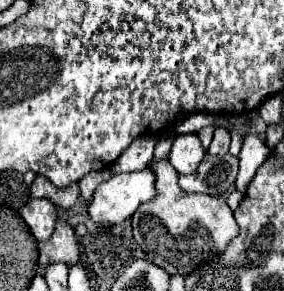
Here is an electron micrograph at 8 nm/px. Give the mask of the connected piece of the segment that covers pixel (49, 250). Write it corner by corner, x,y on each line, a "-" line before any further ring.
60,220
56,224
50,240
42,242
38,248
40,248
40,272
42,274
54,262
64,262
66,266
74,266
80,260
74,228
68,226
66,222
60,222

